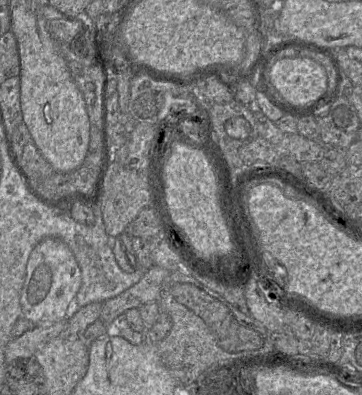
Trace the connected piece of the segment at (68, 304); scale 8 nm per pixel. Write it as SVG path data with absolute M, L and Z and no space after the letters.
M46 237L31 251L20 291L22 316L35 325L52 325L70 315L81 286L81 269L70 248L61 240Z

